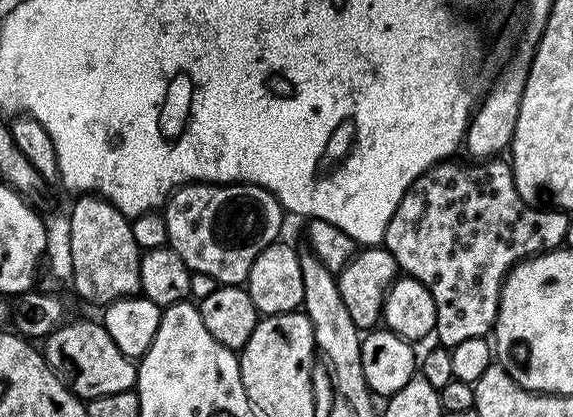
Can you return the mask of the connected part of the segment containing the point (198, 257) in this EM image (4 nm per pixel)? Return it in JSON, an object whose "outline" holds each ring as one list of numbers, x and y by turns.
{"outline":[[186,183,169,196,163,214,167,221,168,246,183,257,190,271,207,273,207,277,215,277,218,285,241,285,248,280,255,257,267,245,278,242,283,208,270,191,254,183]]}

